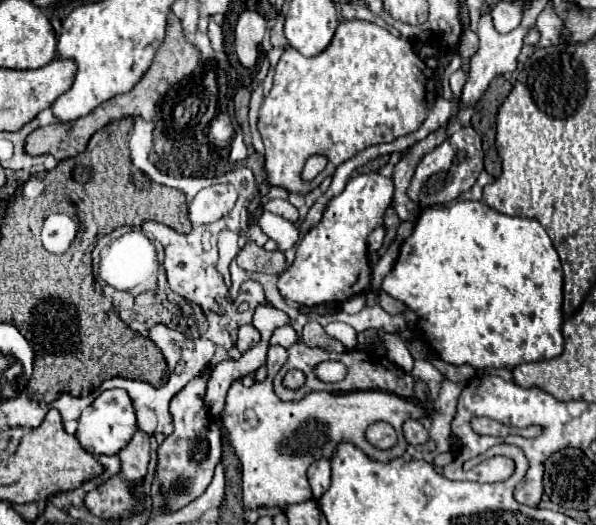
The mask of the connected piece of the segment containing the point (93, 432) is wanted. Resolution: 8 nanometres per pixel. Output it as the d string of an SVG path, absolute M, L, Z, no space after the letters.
M110 389L104 391L100 397L96 397L94 403L82 411L76 437L82 449L88 451L90 455L116 455L120 449L128 445L136 429L138 425L136 425L136 415L134 415L130 395L124 389Z

